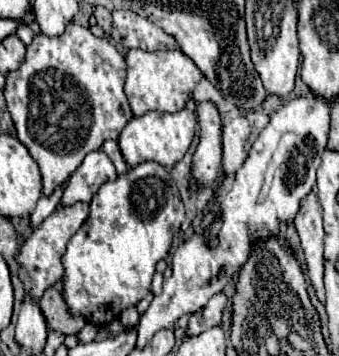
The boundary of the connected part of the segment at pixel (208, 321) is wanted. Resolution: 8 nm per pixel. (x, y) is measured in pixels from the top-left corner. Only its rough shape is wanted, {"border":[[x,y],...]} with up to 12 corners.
{"border":[[213,295],[189,317],[187,335],[219,325],[227,297]]}

